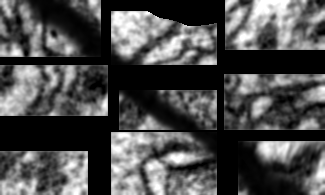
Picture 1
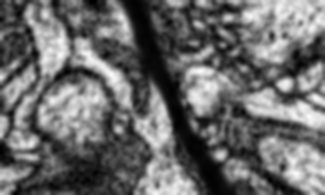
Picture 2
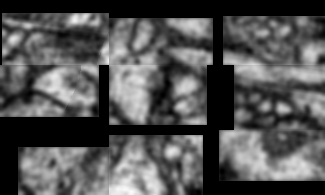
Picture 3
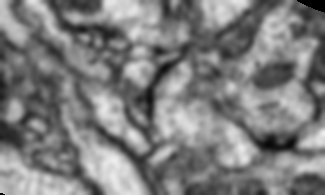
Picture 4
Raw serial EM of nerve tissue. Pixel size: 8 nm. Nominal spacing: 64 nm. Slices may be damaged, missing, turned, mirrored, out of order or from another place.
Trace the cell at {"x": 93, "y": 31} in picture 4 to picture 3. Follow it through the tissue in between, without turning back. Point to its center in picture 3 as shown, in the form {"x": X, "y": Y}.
{"x": 265, "y": 108}

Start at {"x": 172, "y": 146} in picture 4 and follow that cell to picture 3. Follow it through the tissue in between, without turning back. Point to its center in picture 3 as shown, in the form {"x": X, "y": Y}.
{"x": 145, "y": 28}

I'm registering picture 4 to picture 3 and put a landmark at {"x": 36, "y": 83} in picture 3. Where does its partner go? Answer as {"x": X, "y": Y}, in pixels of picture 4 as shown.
{"x": 259, "y": 157}

